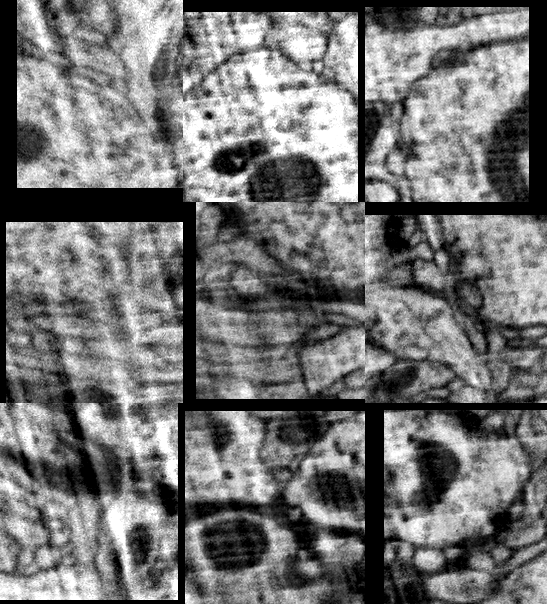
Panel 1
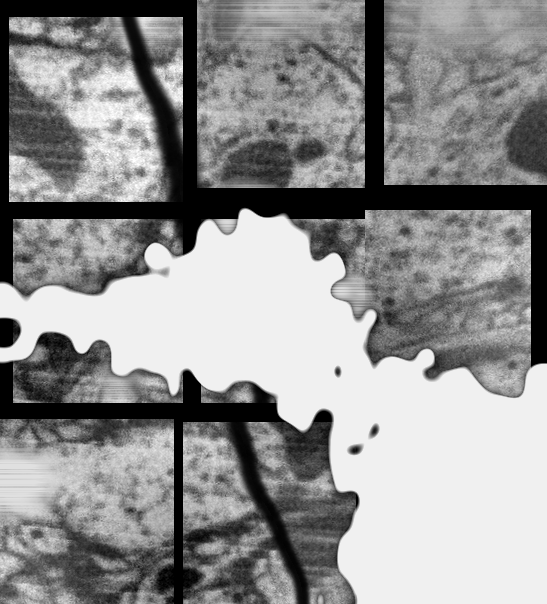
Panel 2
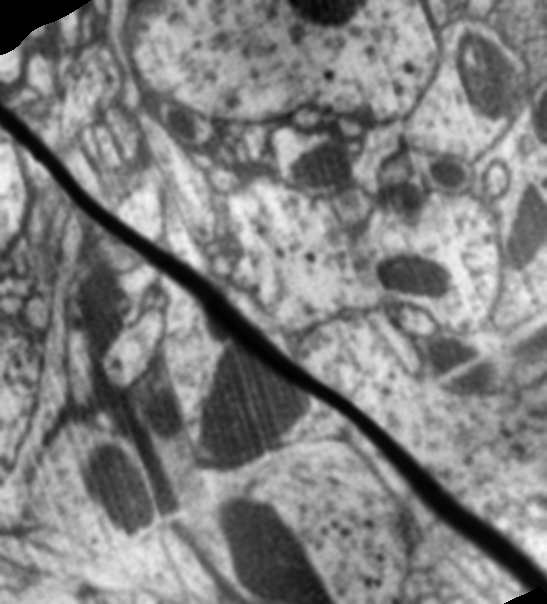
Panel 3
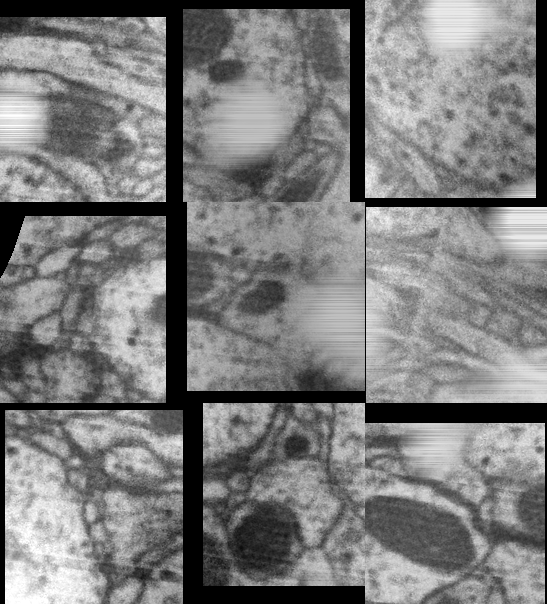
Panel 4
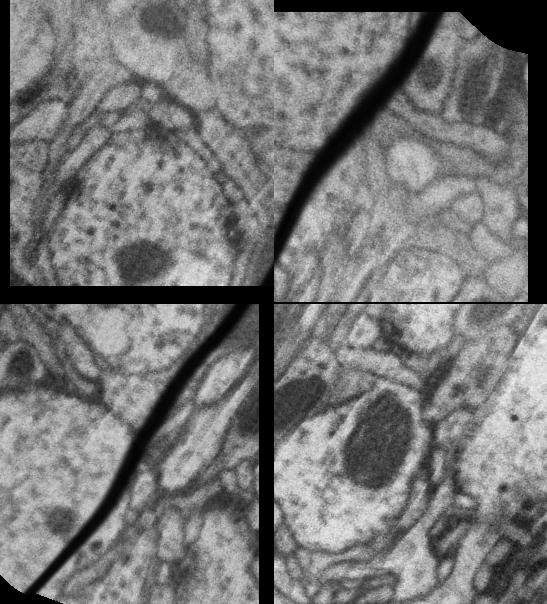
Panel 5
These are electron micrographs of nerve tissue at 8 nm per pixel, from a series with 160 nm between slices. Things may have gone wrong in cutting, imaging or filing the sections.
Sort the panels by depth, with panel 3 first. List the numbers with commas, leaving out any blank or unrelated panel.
3, 2, 1, 4, 5

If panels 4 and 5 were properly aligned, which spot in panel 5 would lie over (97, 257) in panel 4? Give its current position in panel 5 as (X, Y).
(350, 584)

